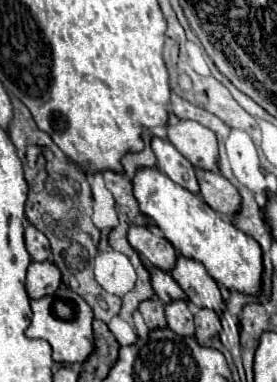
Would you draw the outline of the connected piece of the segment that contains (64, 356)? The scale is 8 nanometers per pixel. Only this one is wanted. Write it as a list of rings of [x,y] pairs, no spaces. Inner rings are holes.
[[[61,285],[55,295],[31,301],[31,309],[33,309],[33,317],[25,335],[31,339],[45,339],[53,347],[55,363],[81,365],[83,361],[87,361],[91,349],[95,349],[93,329],[91,329],[93,313],[91,307],[75,291],[67,289],[67,285]]]

